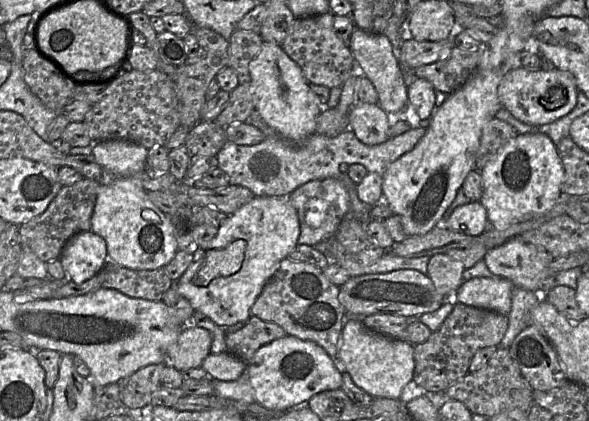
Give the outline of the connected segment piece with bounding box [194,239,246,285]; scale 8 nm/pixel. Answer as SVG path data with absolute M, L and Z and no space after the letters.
M242 239L231 242L221 250L205 250L202 263L194 274L197 283L206 285L222 275L237 273L242 266L245 250L246 242Z

